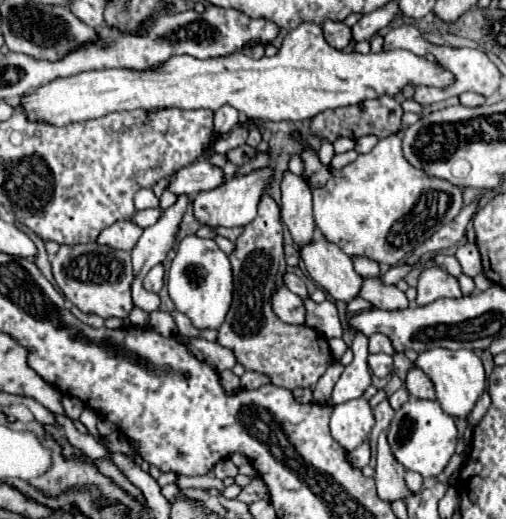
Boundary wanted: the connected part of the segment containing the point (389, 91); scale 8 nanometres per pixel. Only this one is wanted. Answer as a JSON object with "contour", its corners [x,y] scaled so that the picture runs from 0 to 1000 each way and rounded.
{"contour":[[[593,46],[589,54],[573,58],[561,69],[561,81],[545,108],[530,112],[518,108],[514,116],[502,116],[486,108],[482,100],[458,100],[455,108],[431,108],[431,112],[383,112],[372,104],[360,108],[336,108],[328,123],[316,123],[312,131],[292,135],[253,135],[253,131],[221,131],[221,135],[178,135],[158,139],[134,150],[111,150],[40,189],[40,200],[51,208],[51,220],[59,231],[83,231],[111,243],[130,243],[138,235],[166,235],[178,227],[202,227],[217,216],[233,212],[304,212],[304,208],[360,208],[360,212],[391,212],[391,208],[415,208],[431,212],[435,204],[451,200],[466,208],[486,227],[514,227],[514,231],[605,231],[621,227],[628,216],[672,208],[672,204],[696,204],[715,193],[747,189],[755,181],[779,185],[791,177],[806,158],[818,166],[889,166],[897,158],[897,146],[885,135],[874,135],[862,119],[846,119],[842,112],[830,112],[806,96],[775,96],[775,100],[731,100],[731,104],[704,104],[704,100],[672,100],[656,92],[636,66],[636,54],[628,46]]]}

